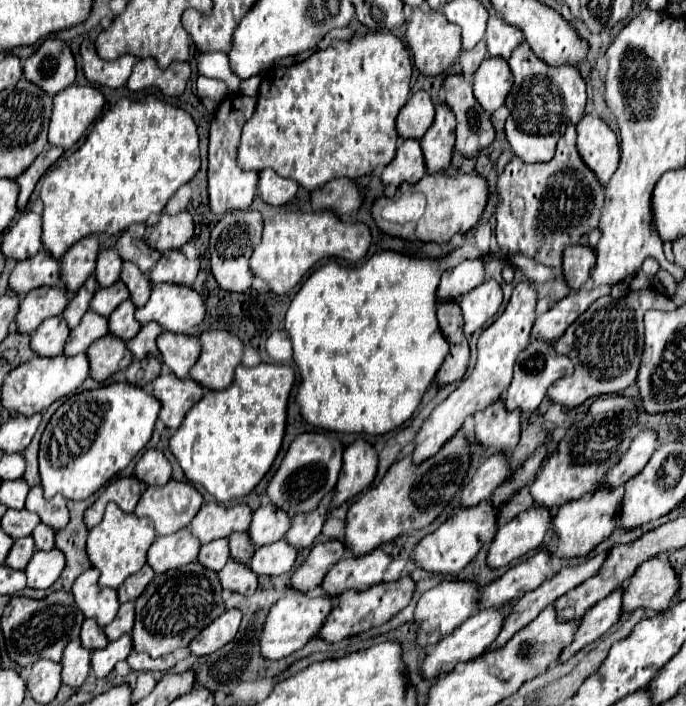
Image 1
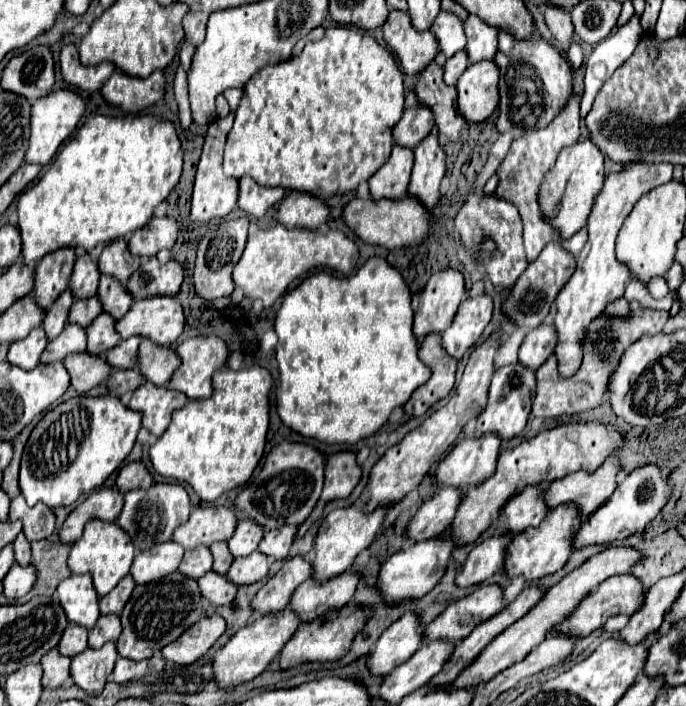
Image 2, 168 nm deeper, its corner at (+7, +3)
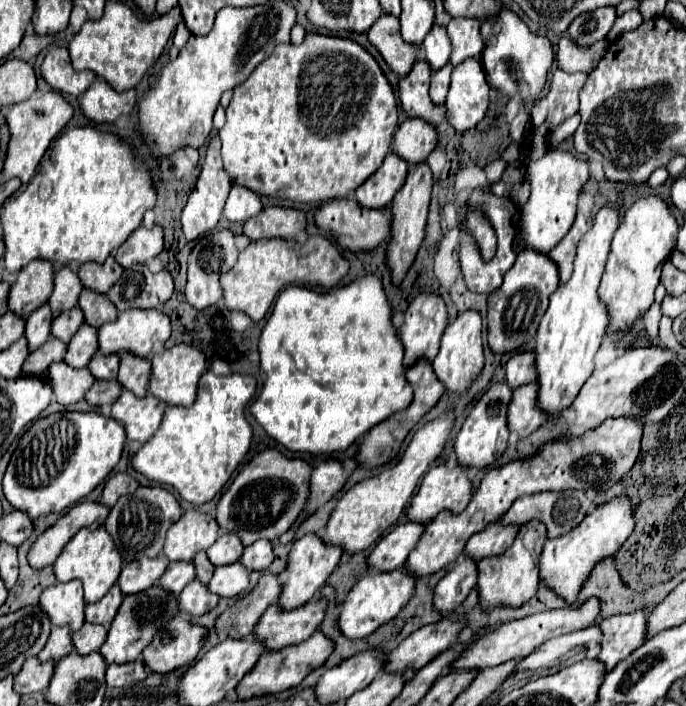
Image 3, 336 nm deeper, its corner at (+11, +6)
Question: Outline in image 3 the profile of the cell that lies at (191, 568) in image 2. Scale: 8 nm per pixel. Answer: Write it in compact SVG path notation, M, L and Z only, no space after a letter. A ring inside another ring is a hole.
M192 561L188 563L170 563L166 573L160 579L160 585L172 593L180 593L184 585L196 579L196 571L192 571Z

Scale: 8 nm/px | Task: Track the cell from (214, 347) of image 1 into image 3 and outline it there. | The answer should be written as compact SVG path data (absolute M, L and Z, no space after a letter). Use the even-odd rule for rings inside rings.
M174 345L164 349L162 353L152 357L152 377L150 377L150 393L168 405L184 405L190 407L196 401L196 389L202 373L206 371L206 355L194 345Z

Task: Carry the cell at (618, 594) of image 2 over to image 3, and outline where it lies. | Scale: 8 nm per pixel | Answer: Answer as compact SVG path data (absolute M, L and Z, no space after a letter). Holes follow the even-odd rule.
M588 599L584 605L578 607L568 607L568 609L552 609L552 611L544 611L544 613L536 613L530 617L524 617L520 621L510 621L504 625L498 625L496 629L484 633L478 641L474 641L462 655L460 659L456 659L452 663L452 667L462 667L462 669L486 669L486 667L496 667L504 661L510 659L518 659L518 657L526 657L530 655L534 649L538 649L544 641L560 637L564 633L576 631L576 629L584 629L588 625L592 625L596 619L600 617L600 599Z

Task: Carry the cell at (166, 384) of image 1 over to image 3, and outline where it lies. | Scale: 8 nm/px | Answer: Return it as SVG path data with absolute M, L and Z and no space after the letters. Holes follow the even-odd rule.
M122 391L120 399L112 405L110 415L126 427L126 437L146 443L162 423L166 403L160 403L154 395L136 397L130 391Z

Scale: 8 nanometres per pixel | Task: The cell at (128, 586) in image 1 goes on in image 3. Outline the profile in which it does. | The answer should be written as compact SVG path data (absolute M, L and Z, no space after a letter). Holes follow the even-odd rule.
M114 585L104 595L104 599L86 605L86 613L84 613L86 615L86 621L88 623L102 623L102 625L108 627L112 623L114 615L118 613L118 607L120 605L122 605L122 591L120 591L120 587Z

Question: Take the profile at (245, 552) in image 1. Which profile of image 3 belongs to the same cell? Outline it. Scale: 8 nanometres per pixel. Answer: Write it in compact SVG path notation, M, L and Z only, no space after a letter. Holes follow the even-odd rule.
M200 551L200 553L194 557L194 565L196 565L196 577L198 577L204 585L208 585L210 579L212 579L212 575L214 575L214 569L216 569L216 567L212 567L212 563L208 563L206 551Z

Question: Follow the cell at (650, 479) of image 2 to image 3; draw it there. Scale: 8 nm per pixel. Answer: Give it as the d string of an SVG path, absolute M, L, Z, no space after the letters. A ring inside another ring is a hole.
M618 495L612 501L598 505L570 533L546 541L542 549L542 557L540 557L542 583L548 583L568 603L574 603L590 569L600 559L614 555L622 547L622 543L630 537L632 531L634 531L634 503L628 495Z

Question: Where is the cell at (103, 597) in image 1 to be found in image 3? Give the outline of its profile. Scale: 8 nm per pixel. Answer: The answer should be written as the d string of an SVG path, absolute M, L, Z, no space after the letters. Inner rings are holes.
M78 579L44 589L40 595L40 605L50 615L52 625L70 625L72 631L78 631L84 625L86 603L82 583Z

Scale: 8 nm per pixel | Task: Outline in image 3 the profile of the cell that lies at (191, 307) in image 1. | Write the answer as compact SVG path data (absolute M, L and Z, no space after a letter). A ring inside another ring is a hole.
M128 309L118 313L118 319L104 323L98 329L100 353L118 353L122 349L132 351L134 355L148 357L154 341L166 343L172 333L172 323L166 313L160 309Z

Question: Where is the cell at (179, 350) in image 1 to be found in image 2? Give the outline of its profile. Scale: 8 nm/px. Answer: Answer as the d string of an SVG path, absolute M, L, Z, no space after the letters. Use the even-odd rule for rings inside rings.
M140 342L138 348L138 368L144 380L156 384L156 386L166 386L168 378L172 378L172 370L178 366L176 352L166 346L152 346L152 342Z

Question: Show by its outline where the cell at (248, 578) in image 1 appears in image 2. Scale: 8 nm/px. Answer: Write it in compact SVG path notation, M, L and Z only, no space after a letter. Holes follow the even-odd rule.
M212 570L208 574L204 574L204 578L198 580L200 586L200 594L202 598L206 598L212 606L224 606L230 604L236 596L236 586L232 586L232 582L228 582L224 576L214 574Z

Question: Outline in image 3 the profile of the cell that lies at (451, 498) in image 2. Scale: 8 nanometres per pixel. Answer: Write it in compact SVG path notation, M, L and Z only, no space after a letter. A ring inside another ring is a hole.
M408 519L396 525L388 535L384 535L374 545L374 551L368 557L368 565L380 571L392 571L396 567L404 567L410 551L416 547L424 529L426 529L424 523L416 523Z

